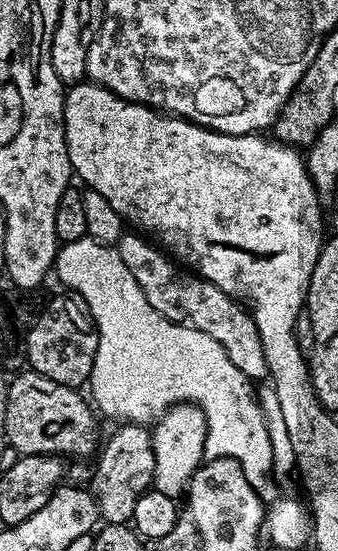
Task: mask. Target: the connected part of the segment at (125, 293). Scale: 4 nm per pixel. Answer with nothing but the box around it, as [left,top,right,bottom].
[53,236,280,503]

